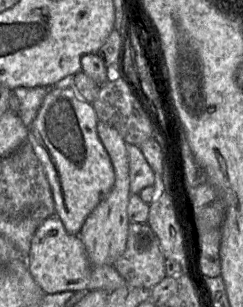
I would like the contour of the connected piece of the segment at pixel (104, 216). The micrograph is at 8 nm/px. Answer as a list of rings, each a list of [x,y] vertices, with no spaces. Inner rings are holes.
[[[98,121],[97,133],[107,150],[115,172],[114,186],[109,194],[88,215],[79,236],[84,243],[90,262],[94,265],[113,265],[126,249],[129,218],[127,207],[130,198],[129,158],[126,142],[121,134],[108,124]]]

